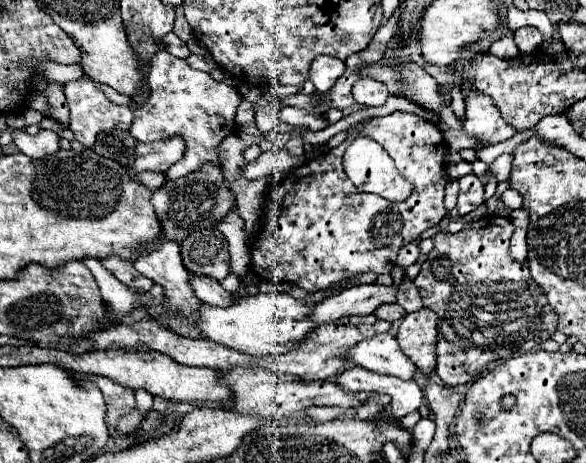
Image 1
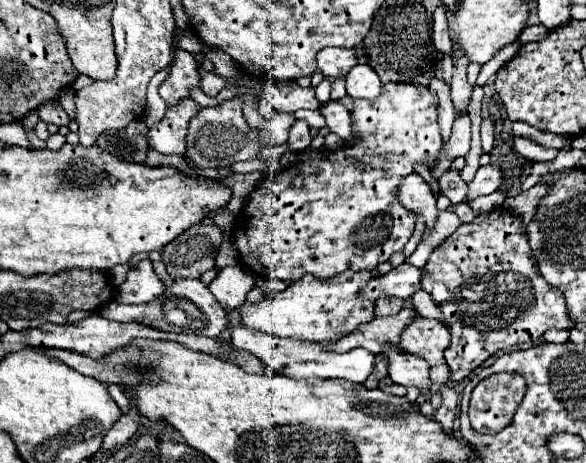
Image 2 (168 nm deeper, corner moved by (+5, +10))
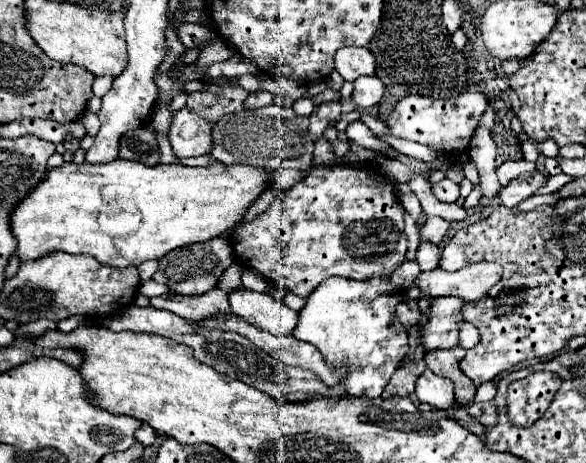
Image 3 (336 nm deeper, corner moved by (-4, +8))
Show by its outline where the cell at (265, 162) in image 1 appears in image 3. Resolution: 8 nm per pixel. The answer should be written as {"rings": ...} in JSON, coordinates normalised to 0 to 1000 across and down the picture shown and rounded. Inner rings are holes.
{"rings":[[[514,210],[514,214],[507,214],[500,222],[500,235],[503,235],[507,248],[531,248],[534,235],[538,235],[538,227],[534,227],[534,218],[527,210]]]}

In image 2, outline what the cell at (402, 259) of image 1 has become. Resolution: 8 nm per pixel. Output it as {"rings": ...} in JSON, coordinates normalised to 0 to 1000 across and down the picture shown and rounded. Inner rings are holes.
{"rings":[[[700,374],[700,378],[686,382],[686,391],[676,408],[676,425],[700,460],[724,473],[724,508],[720,512],[734,508],[744,486],[744,469],[747,469],[744,425],[741,425],[734,400],[713,374]]]}

